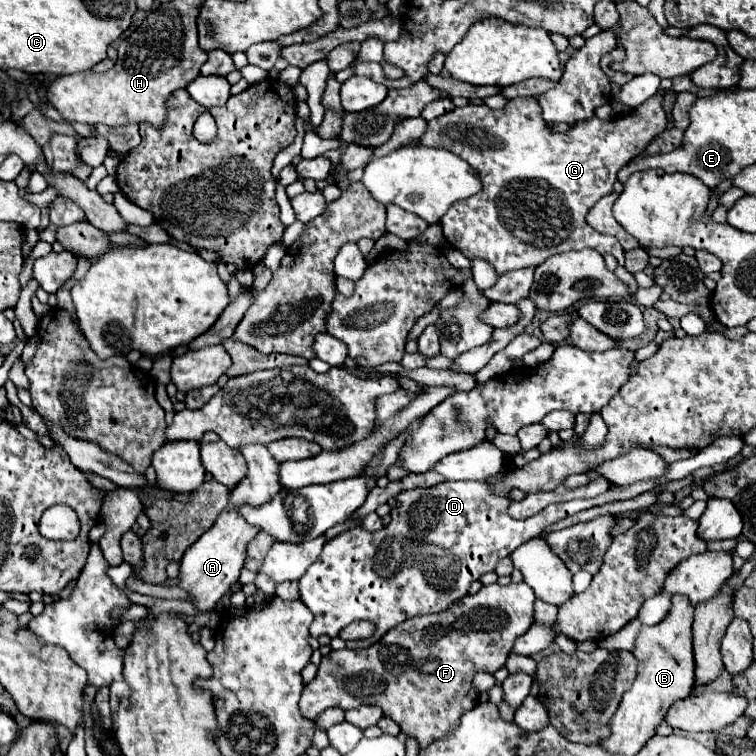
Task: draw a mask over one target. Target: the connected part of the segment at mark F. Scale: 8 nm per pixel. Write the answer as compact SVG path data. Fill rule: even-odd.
M498 583L486 585L476 595L466 595L452 603L444 613L422 615L400 623L372 647L330 651L322 657L314 681L304 685L298 703L300 713L306 719L316 719L328 707L340 707L348 711L360 705L378 705L386 717L400 725L400 731L404 731L408 737L414 737L420 743L420 749L424 749L434 739L444 737L448 729L460 721L462 713L476 705L474 699L478 697L478 691L472 685L474 673L494 673L506 663L514 641L524 635L534 621L532 605L535 599L534 592L526 583L510 583L506 587L500 587Z

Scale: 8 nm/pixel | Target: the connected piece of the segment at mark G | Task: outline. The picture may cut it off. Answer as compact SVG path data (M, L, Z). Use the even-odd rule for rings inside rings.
M656 93L650 101L642 103L640 107L632 109L626 117L612 117L608 121L602 121L594 115L590 121L586 119L582 123L574 123L566 133L552 131L550 125L542 119L538 97L510 99L510 103L498 111L486 105L466 105L430 121L426 133L420 137L422 145L442 147L466 159L480 173L480 179L484 183L480 193L464 201L456 201L440 219L446 241L468 259L488 261L498 275L504 275L514 269L538 267L552 255L564 251L580 251L586 247L596 249L602 255L610 253L616 257L618 265L624 265L624 249L620 247L620 243L610 235L594 231L584 217L598 199L612 193L616 173L632 157L640 155L646 145L666 129L666 125L668 115L662 109L660 93ZM508 225L514 225L514 229L524 231L530 229L530 241L522 241L520 237L516 237L516 233Z

